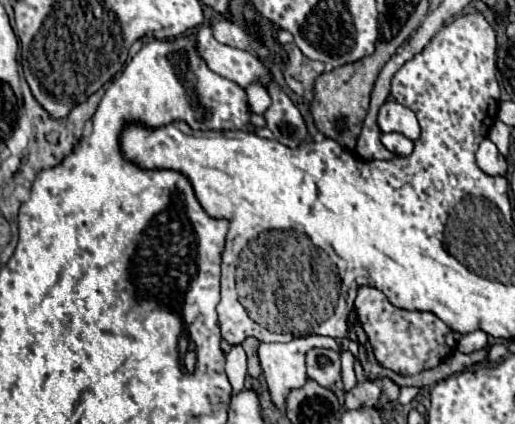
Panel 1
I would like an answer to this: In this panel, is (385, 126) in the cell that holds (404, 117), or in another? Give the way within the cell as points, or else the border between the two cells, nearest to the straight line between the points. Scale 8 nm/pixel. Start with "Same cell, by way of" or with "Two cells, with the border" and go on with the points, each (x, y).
Same cell, by way of (398, 113)

